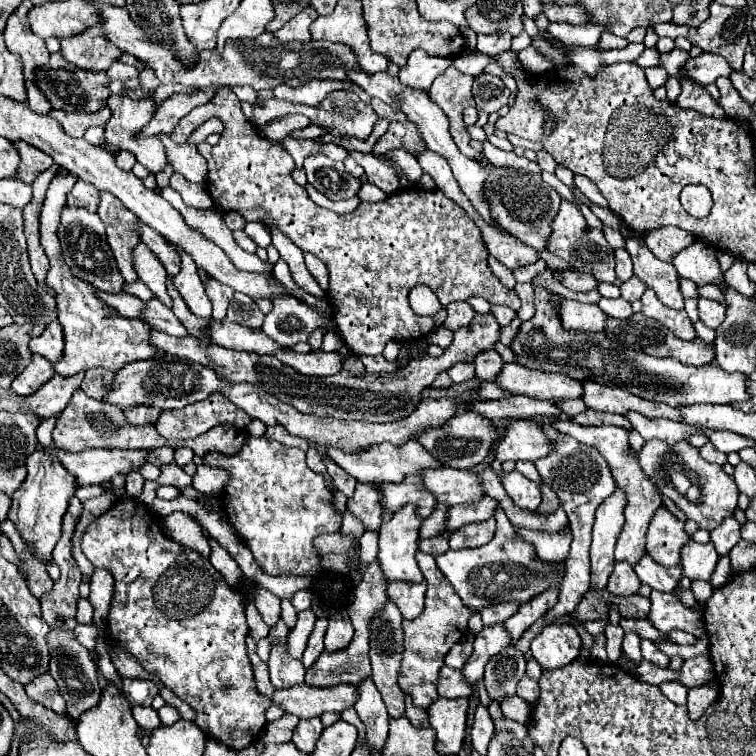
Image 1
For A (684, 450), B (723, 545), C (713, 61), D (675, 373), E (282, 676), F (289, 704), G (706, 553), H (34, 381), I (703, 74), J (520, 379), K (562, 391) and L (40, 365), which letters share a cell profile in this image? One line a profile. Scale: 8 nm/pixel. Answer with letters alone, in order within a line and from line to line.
A
B
C I
D
E
F
G
H L
J K

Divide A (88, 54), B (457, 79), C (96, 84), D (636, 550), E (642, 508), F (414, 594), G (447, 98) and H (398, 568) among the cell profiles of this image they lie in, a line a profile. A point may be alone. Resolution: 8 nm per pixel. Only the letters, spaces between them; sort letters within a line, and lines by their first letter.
A
B G
C
D E
F
H

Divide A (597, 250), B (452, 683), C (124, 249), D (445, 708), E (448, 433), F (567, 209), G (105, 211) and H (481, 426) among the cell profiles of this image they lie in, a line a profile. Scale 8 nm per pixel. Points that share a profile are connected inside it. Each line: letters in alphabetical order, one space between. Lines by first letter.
A F
B
C G
D
E H

